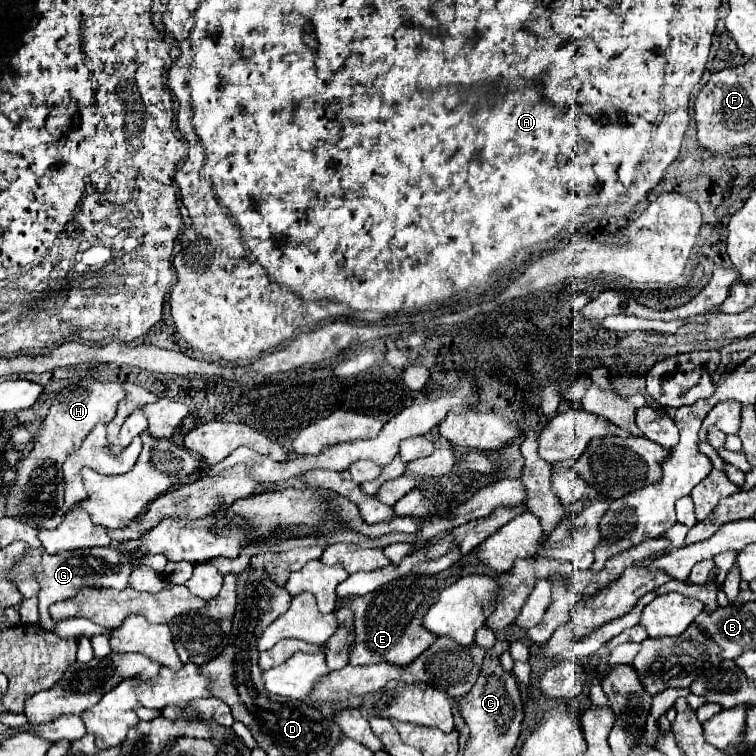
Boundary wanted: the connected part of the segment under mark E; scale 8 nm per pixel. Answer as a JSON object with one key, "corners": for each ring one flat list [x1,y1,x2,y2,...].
{"corners":[[411,574,407,578,397,578,395,582,389,582,387,586,381,586,367,596,343,598,341,606,353,610,355,614,357,642,349,652,349,662,359,666,377,662,391,662,397,666,411,664,423,650,427,650,437,640,435,634,423,628,423,616,437,600,439,586,435,580,433,590,433,576,429,574]]}

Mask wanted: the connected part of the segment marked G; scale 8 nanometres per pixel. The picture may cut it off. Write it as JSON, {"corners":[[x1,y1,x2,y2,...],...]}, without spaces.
{"corners":[[85,548,85,550,65,550,65,552,57,552,57,554,47,554,43,550,41,556,41,576,37,576,39,582,39,612,47,614,47,608,57,602,57,600,67,600,71,596,75,596,83,586,93,586,93,588,125,588,129,574,135,566,145,564,151,566,157,572,165,570,167,558,163,556,151,556,151,558,143,558,139,562,131,562,127,558,123,558,123,554,119,554,115,548]]}

